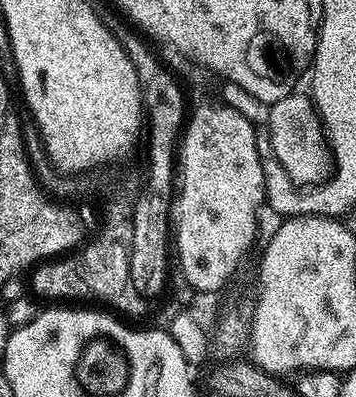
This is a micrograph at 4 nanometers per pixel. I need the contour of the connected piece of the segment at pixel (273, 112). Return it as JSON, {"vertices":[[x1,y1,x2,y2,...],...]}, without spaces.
{"vertices":[[289,94,268,108,267,136,294,188,309,189,324,184,332,176,335,162,316,105,308,94,299,94]]}

